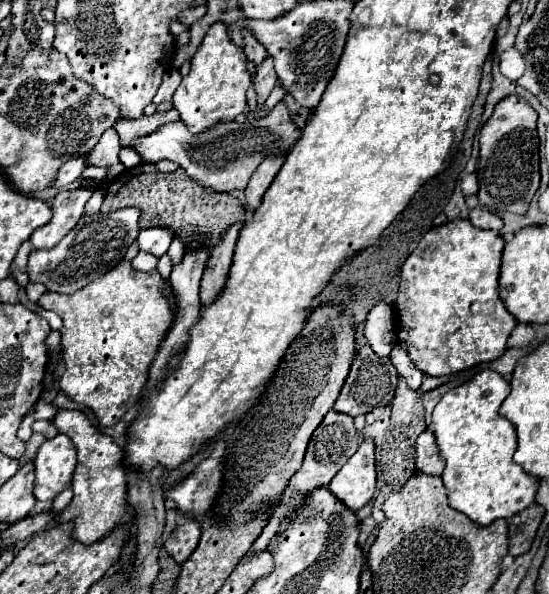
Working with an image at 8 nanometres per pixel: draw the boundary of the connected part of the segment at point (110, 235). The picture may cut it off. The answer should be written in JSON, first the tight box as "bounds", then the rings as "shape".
{"bounds":[29,207,141,293],"shape":[[[125,207],[111,213],[95,215],[85,213],[61,243],[51,249],[35,249],[29,253],[29,281],[43,283],[49,291],[57,293],[73,293],[83,289],[95,277],[105,275],[123,261],[129,245],[139,235],[139,217],[141,211],[137,207]]]}

